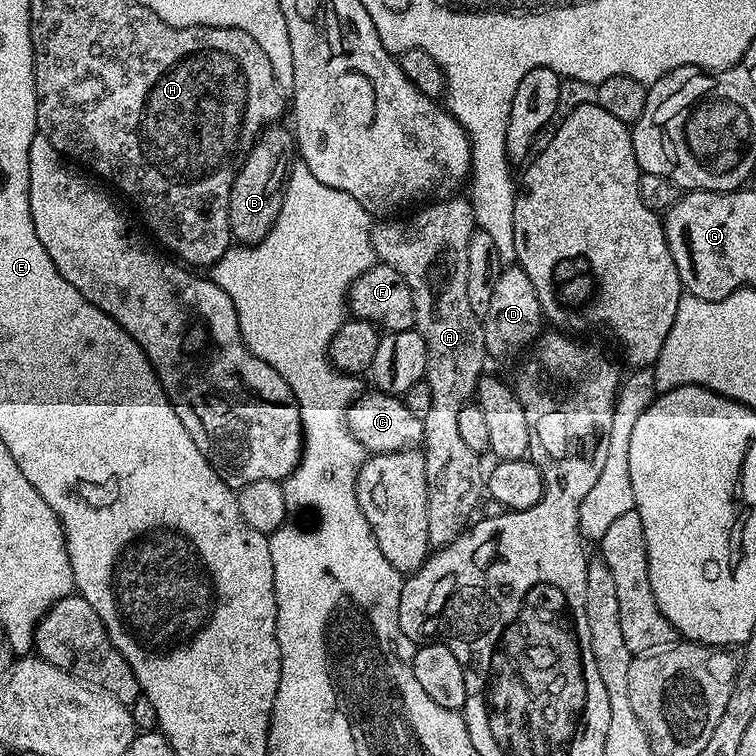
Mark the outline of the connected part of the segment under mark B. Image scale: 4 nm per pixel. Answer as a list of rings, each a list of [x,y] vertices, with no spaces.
[[[268,126],[255,137],[252,148],[244,157],[240,169],[236,172],[234,182],[230,186],[230,198],[228,199],[228,217],[230,218],[230,230],[232,239],[237,245],[251,246],[262,242],[266,234],[274,226],[274,222],[280,213],[282,198],[286,194],[290,160],[284,155],[294,144],[294,136],[291,131],[280,126]]]

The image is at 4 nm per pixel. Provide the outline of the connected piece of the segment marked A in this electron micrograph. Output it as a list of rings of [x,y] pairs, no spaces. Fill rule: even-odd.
[[[440,199],[432,202],[437,204],[414,213],[409,220],[388,218],[377,223],[380,225],[372,228],[370,245],[376,251],[379,263],[390,265],[406,278],[406,286],[410,286],[414,298],[414,328],[426,342],[426,379],[434,403],[423,420],[422,451],[428,487],[428,543],[432,546],[449,544],[462,535],[477,515],[480,499],[486,496],[486,472],[480,469],[481,453],[470,450],[458,434],[458,414],[462,414],[462,406],[475,397],[476,385],[486,372],[484,325],[481,317],[470,310],[470,298],[466,298],[466,253],[478,222],[474,218],[471,199]]]

